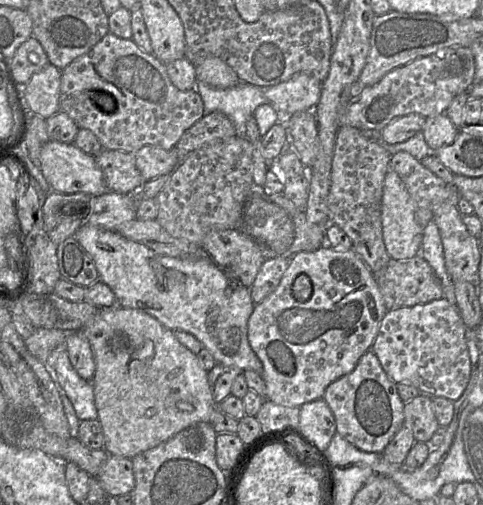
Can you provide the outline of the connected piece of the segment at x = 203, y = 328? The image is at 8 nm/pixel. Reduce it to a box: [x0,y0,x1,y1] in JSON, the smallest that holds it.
[74,224,262,373]

